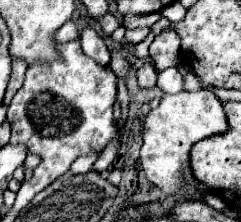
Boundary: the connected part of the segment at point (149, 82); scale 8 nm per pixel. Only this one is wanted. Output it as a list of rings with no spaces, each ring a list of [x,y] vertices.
[[[146,62],[144,66],[140,66],[138,68],[138,84],[142,86],[142,88],[152,88],[152,86],[156,86],[156,70],[154,70],[154,66],[150,64],[150,62]]]

